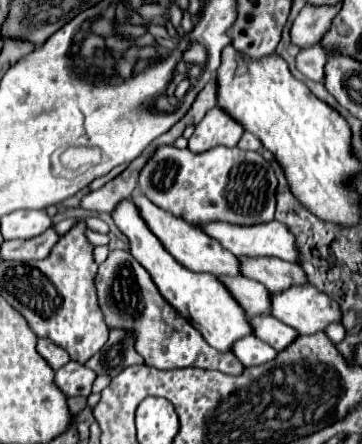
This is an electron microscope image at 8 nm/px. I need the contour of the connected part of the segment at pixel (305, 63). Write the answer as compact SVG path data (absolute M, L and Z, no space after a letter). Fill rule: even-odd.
M320 45L304 47L296 59L298 71L302 71L312 81L324 79L324 63L326 63L326 55L324 55L324 49Z

